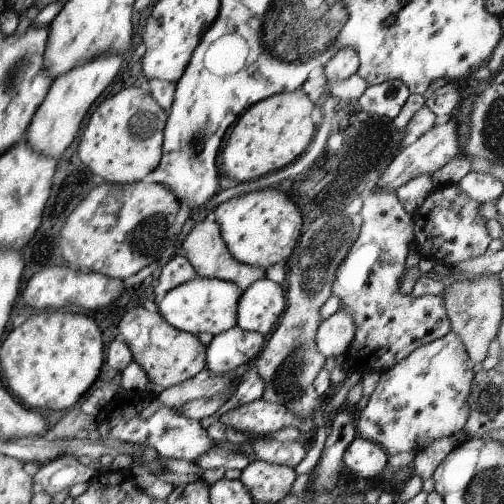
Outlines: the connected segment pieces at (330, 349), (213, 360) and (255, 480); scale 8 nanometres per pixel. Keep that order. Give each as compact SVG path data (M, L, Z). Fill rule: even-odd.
M340 307L338 312L320 323L315 339L322 356L326 358L335 356L342 359L354 340L355 334L356 326L354 326L352 316L346 314L344 308Z
M238 325L213 336L206 349L206 369L215 372L216 375L228 375L230 371L248 364L250 360L254 360L264 348L264 339L264 334L242 330Z
M256 461L241 470L239 479L256 503L277 503L290 493L296 477L296 472L289 466Z

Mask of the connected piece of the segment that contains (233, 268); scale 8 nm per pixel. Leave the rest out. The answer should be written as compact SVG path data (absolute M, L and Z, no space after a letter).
M216 220L195 223L194 228L187 234L183 241L184 248L186 248L185 256L199 276L234 282L243 291L251 284L254 284L256 280L266 277L265 268L256 268L256 266L242 264L230 254L222 238L220 225Z

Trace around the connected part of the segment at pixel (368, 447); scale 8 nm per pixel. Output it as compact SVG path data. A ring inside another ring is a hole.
M357 436L344 452L344 464L357 478L376 478L386 467L387 456L379 444Z

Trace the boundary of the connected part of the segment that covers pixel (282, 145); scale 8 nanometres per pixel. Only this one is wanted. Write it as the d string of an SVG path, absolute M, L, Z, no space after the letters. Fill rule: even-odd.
M299 89L274 94L253 104L233 124L228 142L221 149L222 166L228 178L240 182L253 181L292 164L314 138L314 106L310 97Z

